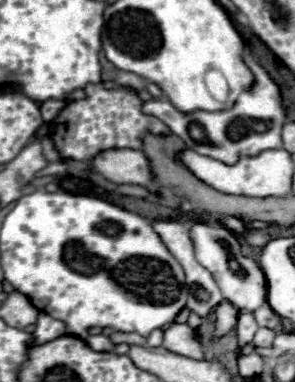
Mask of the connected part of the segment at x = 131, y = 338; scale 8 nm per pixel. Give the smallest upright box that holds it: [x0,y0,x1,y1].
[112,333,146,345]

